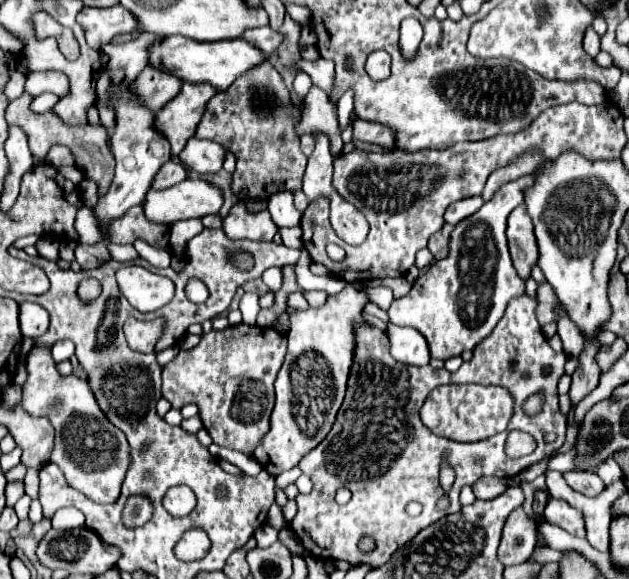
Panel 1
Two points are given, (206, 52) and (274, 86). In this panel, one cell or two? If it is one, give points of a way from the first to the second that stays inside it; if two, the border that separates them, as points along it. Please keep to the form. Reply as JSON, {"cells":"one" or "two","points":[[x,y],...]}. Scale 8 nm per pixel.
{"cells":"two","points":[[219,92],[225,91],[238,77],[255,69],[267,60]]}

